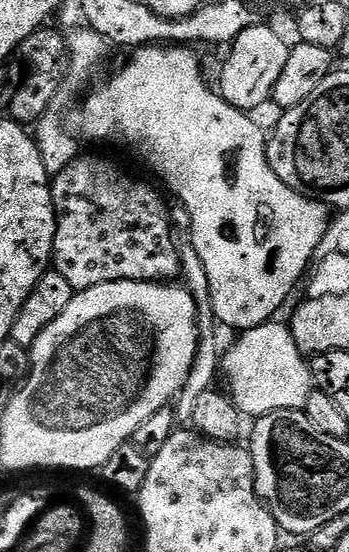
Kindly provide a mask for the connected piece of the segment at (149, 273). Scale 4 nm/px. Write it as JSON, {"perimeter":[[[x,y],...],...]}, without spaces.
{"perimeter":[[[80,154],[51,184],[51,200],[55,206],[55,248],[51,254],[53,269],[69,281],[76,291],[109,281],[175,281],[179,275],[179,247],[171,224],[169,204],[147,183],[126,175],[107,159]]]}

